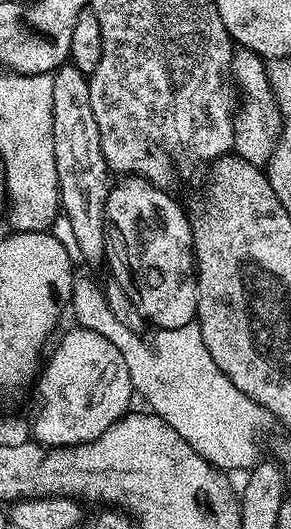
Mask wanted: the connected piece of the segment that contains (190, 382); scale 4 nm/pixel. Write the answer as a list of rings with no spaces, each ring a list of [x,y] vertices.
[[[80,276],[75,284],[71,286],[71,299],[69,302],[69,313],[75,316],[74,324],[81,329],[97,331],[97,335],[105,335],[117,351],[121,351],[121,359],[125,359],[125,367],[129,367],[129,379],[131,388],[136,394],[139,393],[147,400],[146,408],[150,412],[156,413],[197,455],[201,455],[216,469],[232,471],[231,469],[243,469],[250,471],[255,468],[260,460],[259,444],[263,441],[263,436],[271,429],[273,416],[265,407],[258,405],[245,391],[239,391],[231,380],[221,371],[221,367],[213,361],[213,355],[209,355],[209,347],[205,347],[205,339],[201,337],[198,324],[192,323],[185,327],[173,327],[172,329],[163,327],[151,337],[151,345],[146,341],[146,336],[129,331],[125,323],[109,311],[107,294],[102,284],[90,281],[87,277]]]

